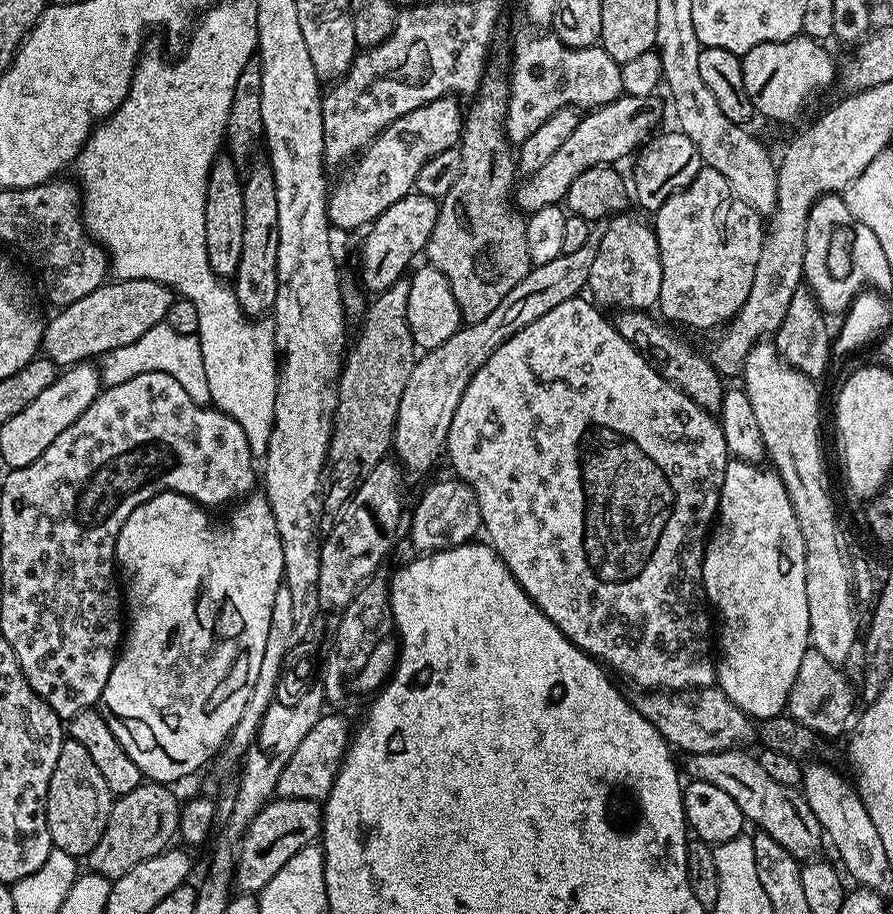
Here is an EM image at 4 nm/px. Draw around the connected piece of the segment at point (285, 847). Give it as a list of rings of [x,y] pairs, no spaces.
[[[276,798],[252,819],[236,852],[234,884],[241,893],[259,894],[261,890],[306,846],[317,843],[324,831],[324,809],[321,801],[306,798]]]

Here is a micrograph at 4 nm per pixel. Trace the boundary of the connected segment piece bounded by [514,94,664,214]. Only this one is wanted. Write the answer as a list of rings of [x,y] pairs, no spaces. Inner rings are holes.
[[[625,94],[606,106],[585,111],[580,116],[578,126],[570,130],[570,138],[566,138],[566,142],[558,146],[558,151],[550,158],[550,162],[519,181],[514,192],[515,207],[521,213],[531,214],[551,204],[560,204],[567,197],[574,178],[578,178],[582,170],[590,170],[599,164],[615,165],[618,162],[616,160],[623,156],[631,157],[645,137],[653,131],[651,128],[659,122],[660,115],[664,112],[658,97],[656,94],[646,97]]]

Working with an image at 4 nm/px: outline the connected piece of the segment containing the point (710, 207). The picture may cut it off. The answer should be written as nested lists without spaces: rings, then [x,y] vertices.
[[[704,166],[685,188],[671,193],[660,208],[655,209],[654,216],[654,231],[662,262],[659,311],[677,316],[684,324],[719,325],[735,316],[746,302],[750,286],[754,286],[754,270],[758,267],[758,254],[762,254],[766,231],[761,213],[754,211],[738,196],[730,182],[718,170]]]

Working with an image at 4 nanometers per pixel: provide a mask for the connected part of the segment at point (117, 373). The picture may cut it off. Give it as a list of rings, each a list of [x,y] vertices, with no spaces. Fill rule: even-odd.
[[[167,322],[154,326],[154,330],[146,330],[146,334],[142,334],[138,342],[130,342],[130,346],[118,346],[103,353],[98,360],[98,371],[100,383],[104,386],[118,386],[118,382],[126,382],[147,372],[169,372],[182,386],[182,390],[194,398],[194,402],[205,406],[212,404],[210,382],[206,382],[206,366],[202,362],[199,339],[172,328]]]

